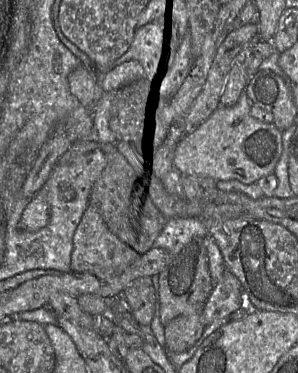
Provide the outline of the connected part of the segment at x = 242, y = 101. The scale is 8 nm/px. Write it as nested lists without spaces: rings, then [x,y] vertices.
[[[244,91],[233,106],[220,105],[197,129],[178,143],[173,167],[184,175],[199,175],[214,180],[236,179],[246,184],[274,173],[282,153],[282,131],[274,123],[263,123],[250,114],[253,103]]]

